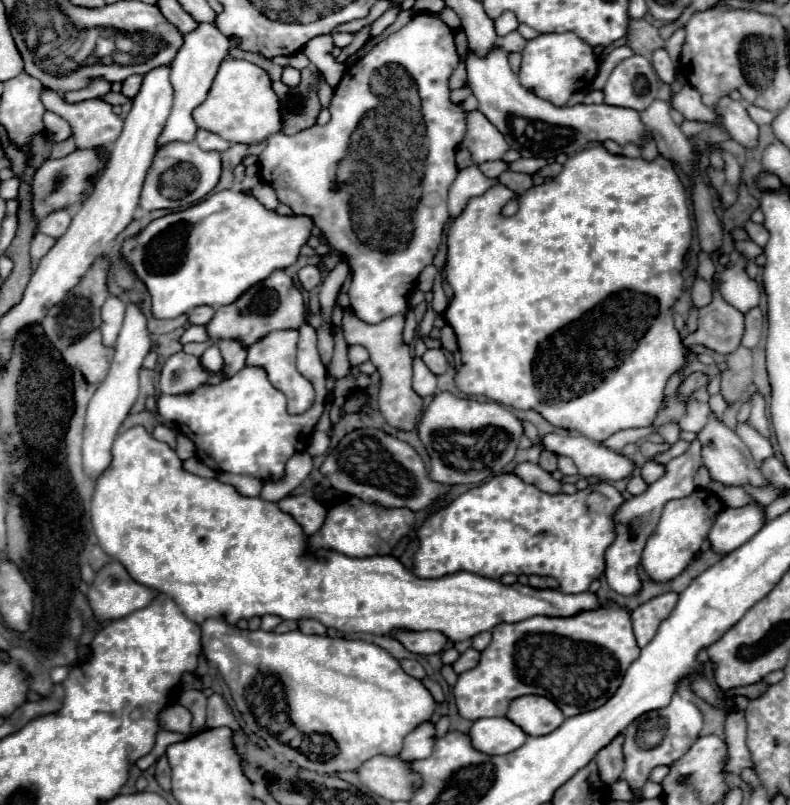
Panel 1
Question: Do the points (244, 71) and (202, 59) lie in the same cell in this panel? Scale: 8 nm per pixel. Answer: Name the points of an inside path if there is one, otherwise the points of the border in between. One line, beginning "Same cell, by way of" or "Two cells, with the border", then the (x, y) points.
Two cells, with the border (199, 129), (193, 117), (194, 110), (206, 100), (220, 64), (227, 59)

